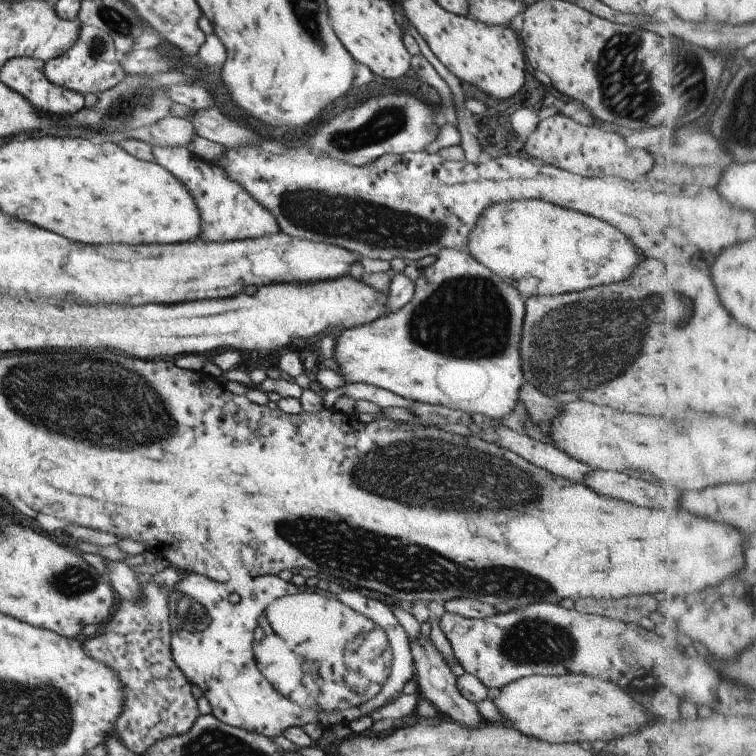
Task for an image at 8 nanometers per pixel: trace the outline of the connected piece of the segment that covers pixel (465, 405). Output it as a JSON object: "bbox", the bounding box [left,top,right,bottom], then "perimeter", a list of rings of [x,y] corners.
{"bbox":[332,249,524,420],"perimeter":[[[441,249],[435,255],[435,261],[425,267],[417,269],[418,277],[414,281],[414,293],[406,305],[398,308],[392,313],[378,316],[371,322],[343,329],[335,338],[332,347],[332,359],[337,364],[336,373],[342,378],[343,384],[347,383],[367,383],[368,385],[378,386],[388,390],[397,396],[412,401],[429,403],[432,405],[441,405],[463,412],[477,412],[489,418],[501,420],[507,410],[513,410],[517,390],[521,384],[521,374],[519,374],[519,356],[518,340],[520,339],[521,325],[524,315],[524,298],[518,293],[512,285],[503,282],[496,274],[493,274],[488,268],[479,264],[465,250]]]}

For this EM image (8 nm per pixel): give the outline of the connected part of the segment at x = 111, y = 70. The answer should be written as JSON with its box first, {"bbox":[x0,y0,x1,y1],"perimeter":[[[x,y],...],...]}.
{"bbox":[43,25,125,95],"perimeter":[[[83,25],[76,41],[64,50],[63,54],[46,60],[43,70],[44,75],[53,85],[71,89],[82,95],[86,92],[97,94],[124,79],[125,71],[119,68],[118,63],[119,54],[114,48],[112,37],[101,29]]]}

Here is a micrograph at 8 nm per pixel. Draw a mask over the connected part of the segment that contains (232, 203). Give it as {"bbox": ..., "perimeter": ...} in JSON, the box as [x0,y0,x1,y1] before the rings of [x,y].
{"bbox":[151,147,281,243],"perimeter":[[[151,147],[153,163],[162,166],[173,178],[176,178],[191,194],[195,208],[200,218],[199,239],[208,243],[224,243],[227,241],[242,241],[256,239],[262,236],[274,235],[281,232],[275,217],[268,208],[256,203],[250,194],[237,182],[228,177],[228,174],[215,162],[207,162],[196,157],[185,147]]]}

